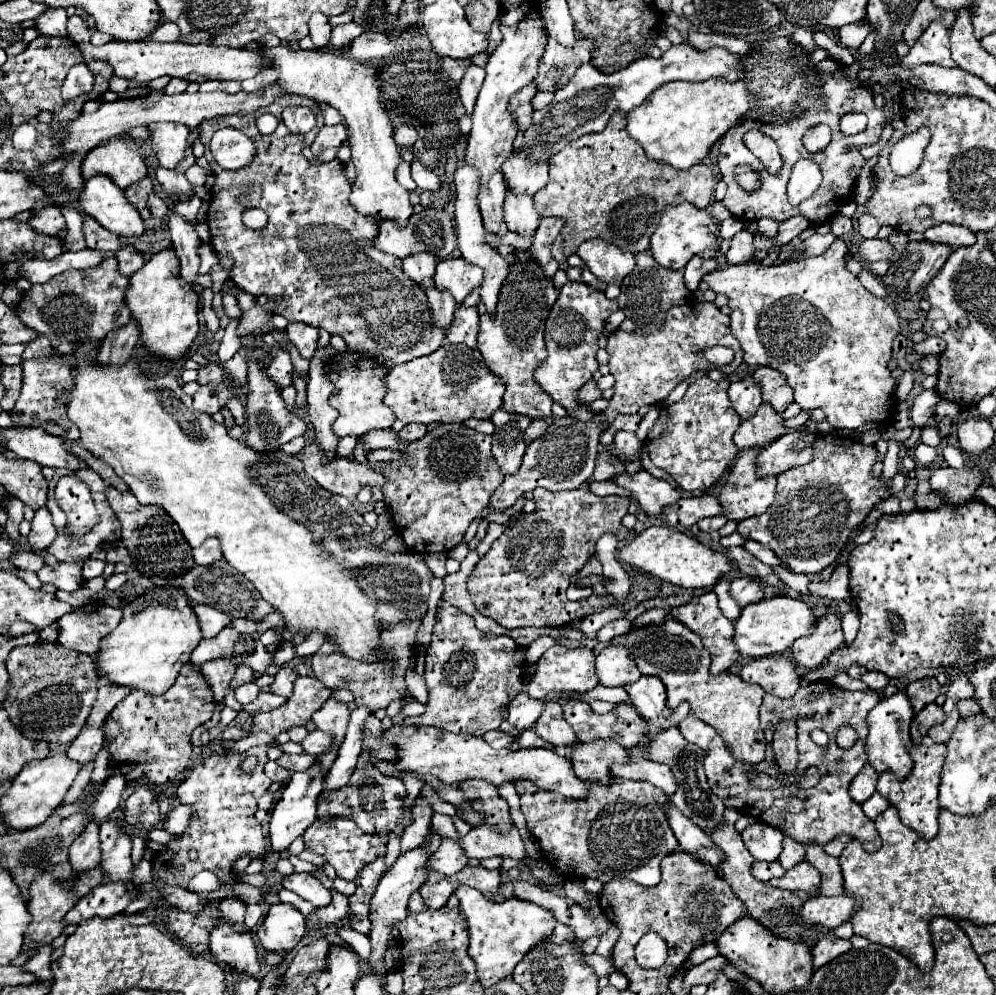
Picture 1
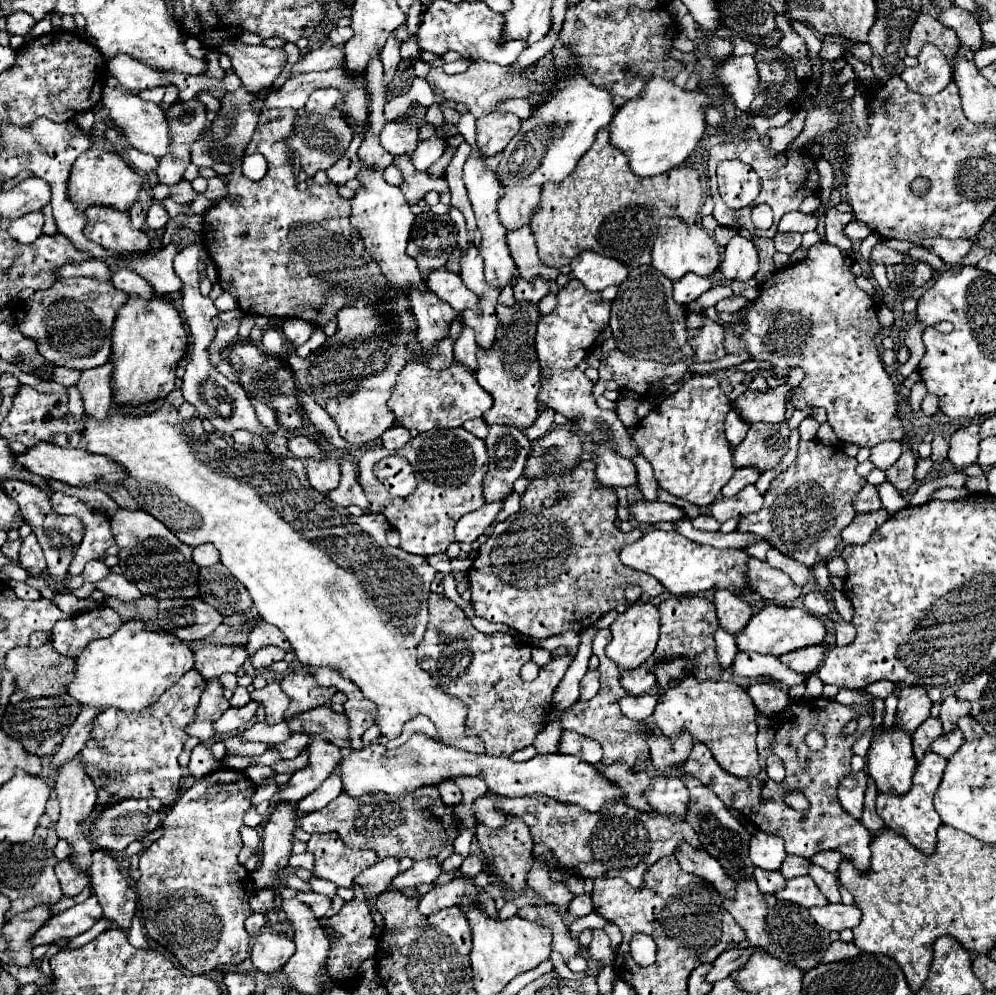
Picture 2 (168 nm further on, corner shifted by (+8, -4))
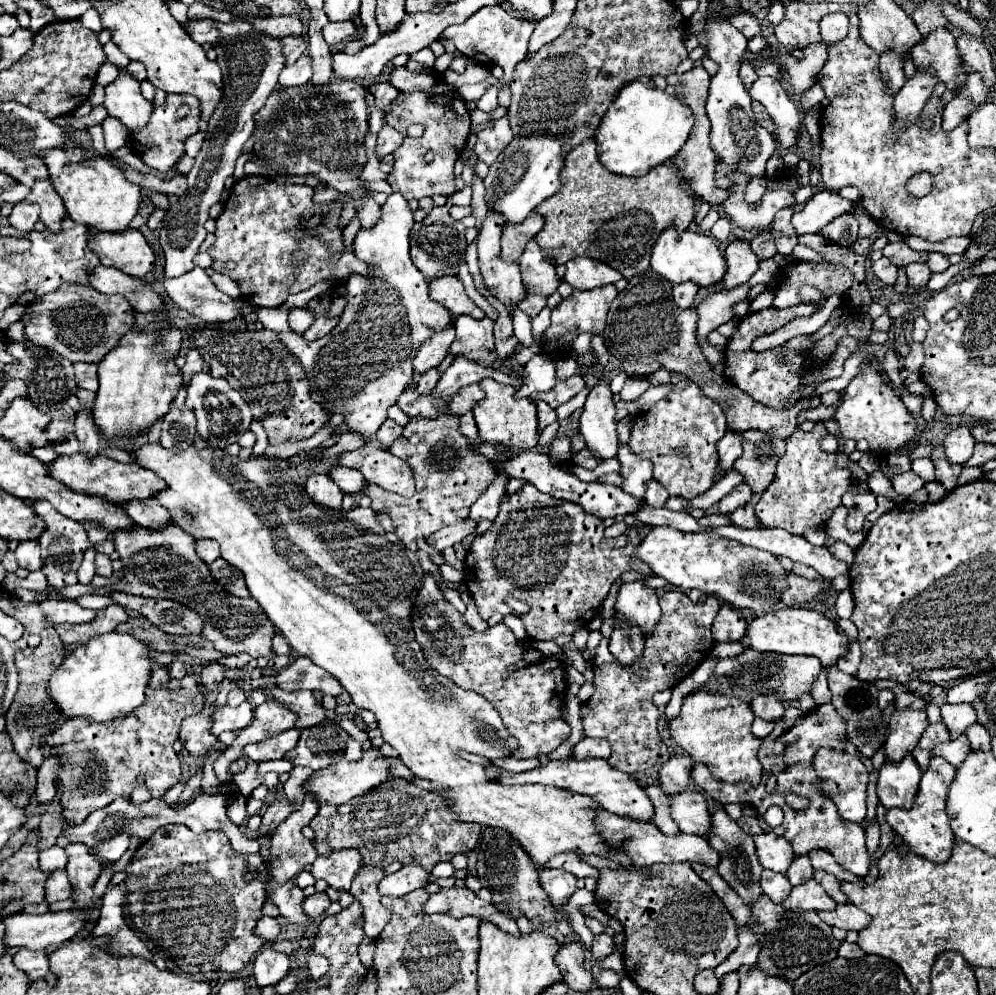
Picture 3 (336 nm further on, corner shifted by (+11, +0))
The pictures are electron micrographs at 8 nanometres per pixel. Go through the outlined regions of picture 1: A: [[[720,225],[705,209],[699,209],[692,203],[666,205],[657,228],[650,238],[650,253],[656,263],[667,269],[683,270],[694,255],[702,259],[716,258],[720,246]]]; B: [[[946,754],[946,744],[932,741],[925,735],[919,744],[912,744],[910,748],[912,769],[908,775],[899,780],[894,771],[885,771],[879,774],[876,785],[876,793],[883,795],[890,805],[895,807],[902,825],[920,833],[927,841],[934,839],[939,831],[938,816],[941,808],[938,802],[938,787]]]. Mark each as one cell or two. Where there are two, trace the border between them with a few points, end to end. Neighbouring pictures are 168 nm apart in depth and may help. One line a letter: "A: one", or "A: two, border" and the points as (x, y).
A: one
B: one

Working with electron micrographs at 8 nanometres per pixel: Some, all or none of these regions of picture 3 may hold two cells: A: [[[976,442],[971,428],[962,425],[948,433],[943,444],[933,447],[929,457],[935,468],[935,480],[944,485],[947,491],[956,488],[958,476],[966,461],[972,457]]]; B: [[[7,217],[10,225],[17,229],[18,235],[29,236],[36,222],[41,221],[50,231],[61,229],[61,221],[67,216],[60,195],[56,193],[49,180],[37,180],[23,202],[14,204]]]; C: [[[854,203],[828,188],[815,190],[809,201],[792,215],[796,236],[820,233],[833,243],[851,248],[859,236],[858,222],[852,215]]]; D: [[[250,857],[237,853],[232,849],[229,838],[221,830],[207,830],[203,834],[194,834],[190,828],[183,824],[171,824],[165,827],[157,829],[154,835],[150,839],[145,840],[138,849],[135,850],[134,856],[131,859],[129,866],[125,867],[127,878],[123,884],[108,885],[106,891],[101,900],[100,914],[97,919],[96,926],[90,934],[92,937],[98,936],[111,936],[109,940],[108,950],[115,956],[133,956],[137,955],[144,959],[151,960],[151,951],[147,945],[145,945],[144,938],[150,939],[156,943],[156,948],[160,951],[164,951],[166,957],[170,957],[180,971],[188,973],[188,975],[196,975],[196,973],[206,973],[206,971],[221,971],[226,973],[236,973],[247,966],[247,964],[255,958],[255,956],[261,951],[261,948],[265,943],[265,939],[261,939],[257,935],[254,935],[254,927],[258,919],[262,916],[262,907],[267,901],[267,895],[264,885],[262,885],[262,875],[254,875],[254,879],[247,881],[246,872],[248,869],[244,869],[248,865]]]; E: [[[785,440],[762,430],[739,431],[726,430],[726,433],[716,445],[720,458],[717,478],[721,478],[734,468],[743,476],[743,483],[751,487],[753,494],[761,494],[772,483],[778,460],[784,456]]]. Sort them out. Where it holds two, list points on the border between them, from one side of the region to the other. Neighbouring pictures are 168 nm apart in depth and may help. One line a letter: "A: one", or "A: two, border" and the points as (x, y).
A: two, border (943, 444), (945, 458), (950, 463), (958, 463), (962, 466)
B: two, border (22, 202), (35, 203), (39, 207), (39, 219)
C: two, border (851, 211), (846, 211), (836, 216), (819, 232)
D: two, border (122, 884), (125, 916), (129, 923), (144, 937)
E: two, border (741, 434), (742, 451), (732, 464), (733, 467)

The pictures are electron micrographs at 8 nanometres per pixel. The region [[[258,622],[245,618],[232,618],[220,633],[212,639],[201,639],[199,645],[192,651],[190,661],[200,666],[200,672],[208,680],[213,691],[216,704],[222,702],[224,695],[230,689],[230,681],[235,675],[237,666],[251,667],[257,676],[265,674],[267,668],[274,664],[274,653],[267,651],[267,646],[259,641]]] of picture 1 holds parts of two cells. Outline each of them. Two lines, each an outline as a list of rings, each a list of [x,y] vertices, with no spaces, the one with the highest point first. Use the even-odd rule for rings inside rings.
[[[232,618],[231,623],[227,624],[220,633],[212,639],[201,639],[199,645],[192,651],[190,661],[201,666],[205,661],[210,659],[229,659],[234,665],[244,665],[251,667],[257,676],[265,674],[267,668],[274,664],[274,653],[267,651],[267,646],[259,641],[260,633],[258,633],[258,622],[245,618]]]
[[[217,658],[205,661],[200,667],[200,672],[211,686],[216,704],[219,704],[230,689],[229,683],[236,673],[237,666],[229,659]]]

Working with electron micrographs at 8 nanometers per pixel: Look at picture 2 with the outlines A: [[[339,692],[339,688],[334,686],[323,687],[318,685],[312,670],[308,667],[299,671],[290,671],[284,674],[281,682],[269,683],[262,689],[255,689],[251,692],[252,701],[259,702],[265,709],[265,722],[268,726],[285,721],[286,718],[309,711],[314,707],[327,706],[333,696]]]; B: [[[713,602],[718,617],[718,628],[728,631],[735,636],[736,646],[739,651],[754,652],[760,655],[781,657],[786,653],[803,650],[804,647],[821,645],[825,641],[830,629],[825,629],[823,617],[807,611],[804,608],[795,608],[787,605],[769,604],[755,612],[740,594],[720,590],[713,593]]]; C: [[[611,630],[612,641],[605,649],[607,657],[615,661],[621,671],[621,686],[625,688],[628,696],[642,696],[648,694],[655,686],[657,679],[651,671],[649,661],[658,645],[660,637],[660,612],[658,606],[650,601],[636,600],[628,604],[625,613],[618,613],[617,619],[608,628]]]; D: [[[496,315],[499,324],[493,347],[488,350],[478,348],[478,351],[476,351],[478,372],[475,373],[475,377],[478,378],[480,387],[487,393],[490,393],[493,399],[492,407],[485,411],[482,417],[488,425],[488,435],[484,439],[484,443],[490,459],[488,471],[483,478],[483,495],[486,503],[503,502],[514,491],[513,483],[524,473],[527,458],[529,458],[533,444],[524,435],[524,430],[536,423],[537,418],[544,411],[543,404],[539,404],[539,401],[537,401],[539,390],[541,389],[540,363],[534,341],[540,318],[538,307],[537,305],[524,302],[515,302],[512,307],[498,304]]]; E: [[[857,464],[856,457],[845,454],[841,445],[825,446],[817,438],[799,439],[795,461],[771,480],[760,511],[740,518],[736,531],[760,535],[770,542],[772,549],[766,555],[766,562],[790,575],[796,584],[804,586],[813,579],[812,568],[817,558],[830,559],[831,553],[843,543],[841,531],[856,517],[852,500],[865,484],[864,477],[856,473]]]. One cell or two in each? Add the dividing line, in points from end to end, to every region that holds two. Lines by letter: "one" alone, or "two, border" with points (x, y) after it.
A: two, border (280, 682), (280, 688), (289, 699), (284, 714), (285, 718)
B: two, border (755, 612), (743, 628), (734, 635)
C: two, border (648, 662), (645, 661), (638, 666), (621, 671)
D: two, border (488, 426), (507, 424), (516, 426), (523, 431)
E: two, border (772, 548), (802, 562), (811, 569)

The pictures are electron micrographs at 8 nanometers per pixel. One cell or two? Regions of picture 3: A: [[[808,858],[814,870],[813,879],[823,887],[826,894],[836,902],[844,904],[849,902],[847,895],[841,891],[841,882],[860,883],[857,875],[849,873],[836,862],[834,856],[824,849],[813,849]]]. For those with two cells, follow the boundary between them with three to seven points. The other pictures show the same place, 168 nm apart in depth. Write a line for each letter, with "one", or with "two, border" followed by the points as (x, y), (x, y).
A: two, border (815, 870), (822, 869), (830, 872), (840, 882)

